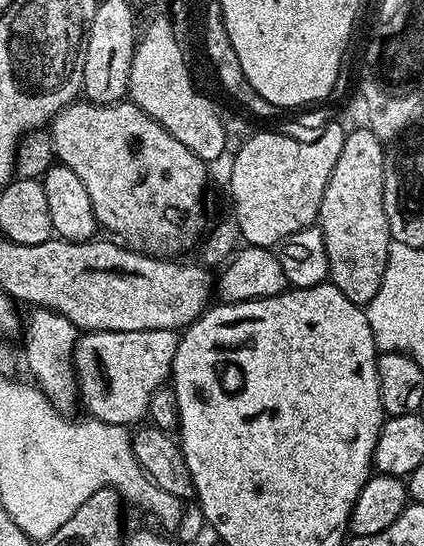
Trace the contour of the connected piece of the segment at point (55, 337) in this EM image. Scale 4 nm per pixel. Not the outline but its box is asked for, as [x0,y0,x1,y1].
[21,307,81,414]

